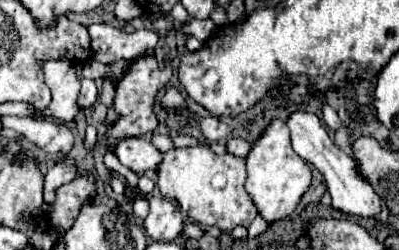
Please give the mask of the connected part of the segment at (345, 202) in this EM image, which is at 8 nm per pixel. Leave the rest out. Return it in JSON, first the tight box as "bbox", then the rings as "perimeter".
{"bbox":[287,111,381,217],"perimeter":[[[297,111],[295,115],[289,117],[287,121],[289,131],[291,131],[291,143],[295,153],[307,161],[315,165],[315,169],[319,169],[325,175],[331,199],[333,199],[333,207],[347,213],[347,215],[361,215],[361,217],[377,217],[381,211],[381,199],[375,193],[375,189],[371,187],[371,183],[359,173],[359,167],[355,163],[355,159],[351,159],[349,155],[345,155],[329,137],[327,129],[321,125],[321,119],[313,113],[305,113],[305,111]]]}

